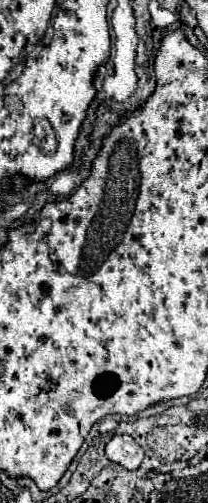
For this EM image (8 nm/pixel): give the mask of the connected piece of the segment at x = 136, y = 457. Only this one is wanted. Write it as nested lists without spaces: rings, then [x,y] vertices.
[[[127,434],[113,436],[105,446],[105,454],[111,462],[117,462],[127,470],[137,470],[143,460],[143,448]]]

